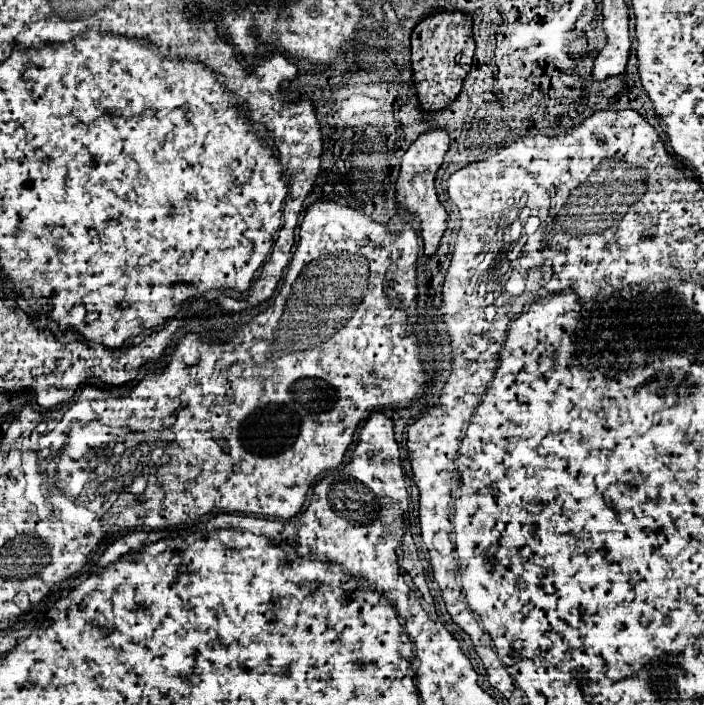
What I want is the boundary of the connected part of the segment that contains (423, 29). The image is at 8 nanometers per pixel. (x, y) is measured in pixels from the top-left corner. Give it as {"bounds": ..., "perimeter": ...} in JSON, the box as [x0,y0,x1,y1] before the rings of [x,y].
{"bounds":[412,12,474,112],"perimeter":[[[442,12],[442,16],[430,16],[422,20],[412,32],[412,82],[422,112],[438,112],[448,108],[458,94],[466,74],[472,68],[474,38],[472,20],[460,12]]]}

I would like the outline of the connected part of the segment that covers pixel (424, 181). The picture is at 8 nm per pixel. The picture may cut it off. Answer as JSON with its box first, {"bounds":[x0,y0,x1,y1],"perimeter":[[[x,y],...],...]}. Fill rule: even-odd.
{"bounds":[396,130,450,258],"perimeter":[[[432,130],[428,134],[422,134],[404,154],[400,176],[396,180],[396,206],[398,210],[404,210],[406,214],[412,214],[420,220],[426,258],[432,258],[436,254],[440,240],[444,236],[444,230],[448,228],[448,212],[440,204],[434,188],[434,178],[444,160],[444,154],[448,152],[448,144],[450,144],[450,138],[444,130]]]}

